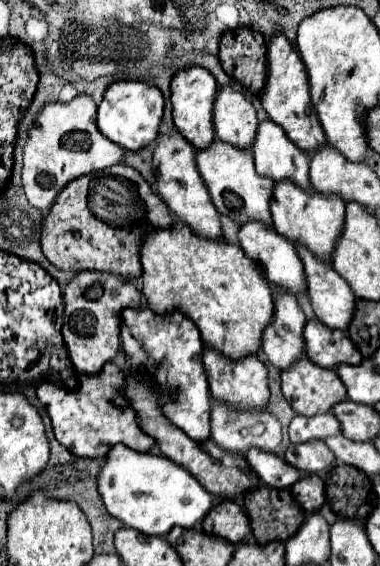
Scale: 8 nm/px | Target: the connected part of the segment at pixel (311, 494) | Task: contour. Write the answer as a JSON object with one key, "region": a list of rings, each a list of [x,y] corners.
{"region":[[[305,475],[291,487],[291,495],[305,513],[315,513],[325,503],[325,481],[319,475]]]}

